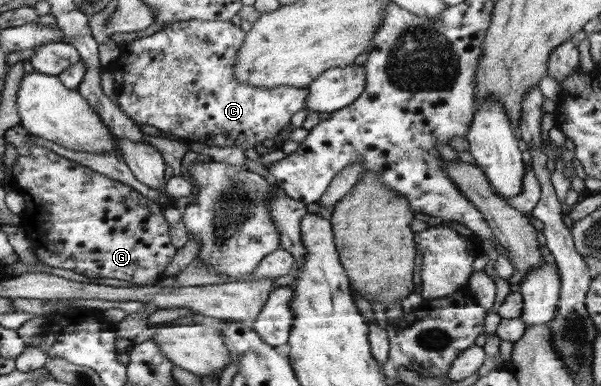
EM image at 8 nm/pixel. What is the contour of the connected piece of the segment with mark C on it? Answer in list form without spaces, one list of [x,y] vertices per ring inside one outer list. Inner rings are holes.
[[[189,19],[188,21],[178,21],[164,27],[158,32],[143,37],[132,42],[123,42],[120,45],[120,55],[114,61],[110,62],[105,68],[112,74],[114,84],[116,84],[115,103],[120,106],[120,110],[129,116],[138,126],[155,127],[162,132],[167,132],[176,136],[176,138],[188,140],[190,142],[204,143],[208,147],[238,147],[243,151],[247,149],[256,149],[258,143],[264,143],[266,139],[274,140],[278,132],[282,132],[284,127],[290,125],[290,117],[306,107],[306,98],[308,98],[308,88],[298,87],[274,87],[272,89],[250,87],[244,83],[238,83],[235,78],[235,70],[238,62],[239,49],[245,43],[245,30],[241,26],[236,26],[230,21],[202,21],[198,19]]]

